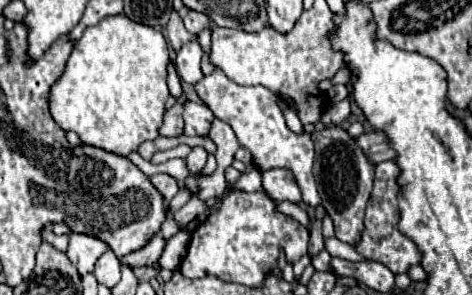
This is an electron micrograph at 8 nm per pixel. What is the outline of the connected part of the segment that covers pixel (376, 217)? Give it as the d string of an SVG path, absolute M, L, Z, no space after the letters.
M382 162L374 168L374 190L366 208L366 218L364 218L364 234L360 244L356 244L356 250L368 258L368 260L378 260L384 266L388 266L394 274L406 274L410 266L420 264L420 250L416 248L416 244L406 238L400 230L398 230L398 186L396 186L396 178L400 174L398 166L394 162Z

